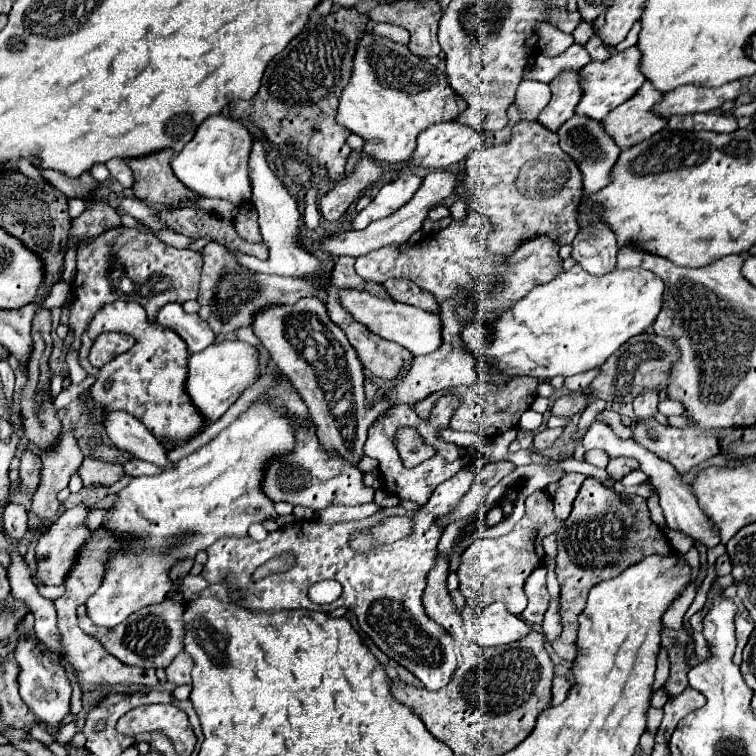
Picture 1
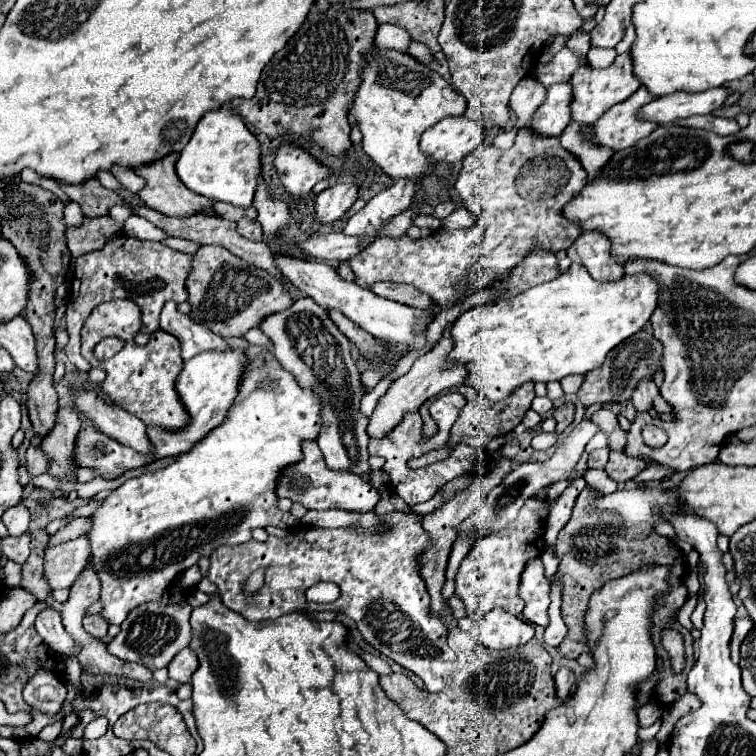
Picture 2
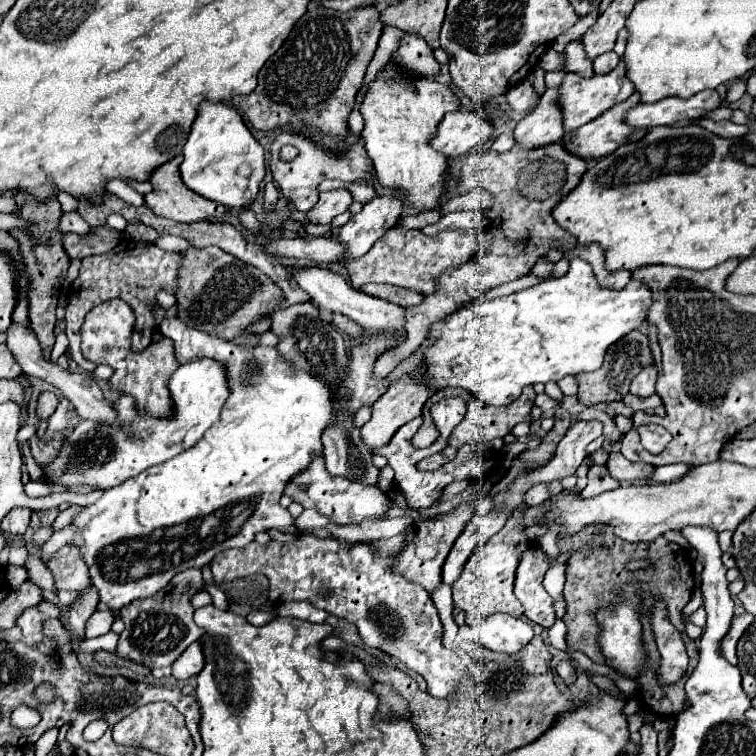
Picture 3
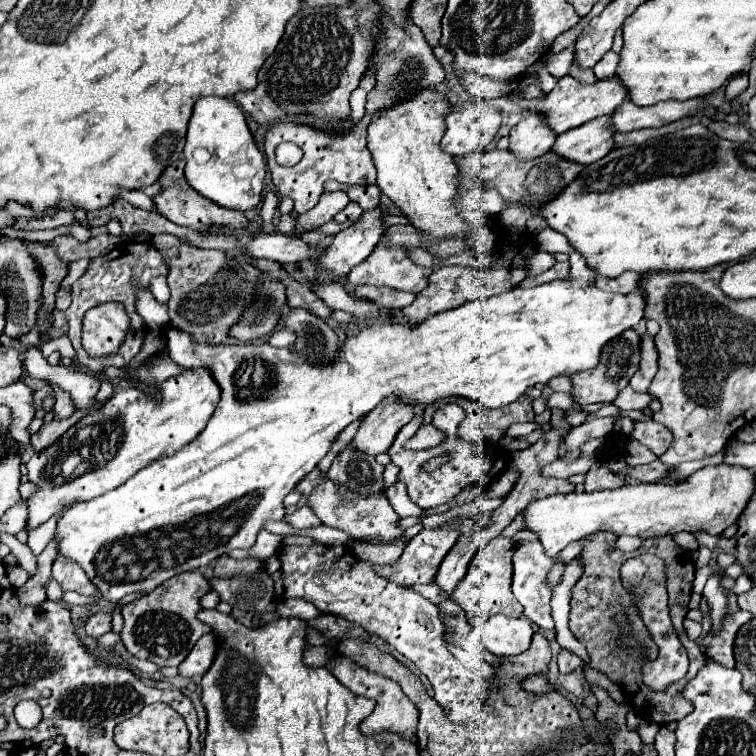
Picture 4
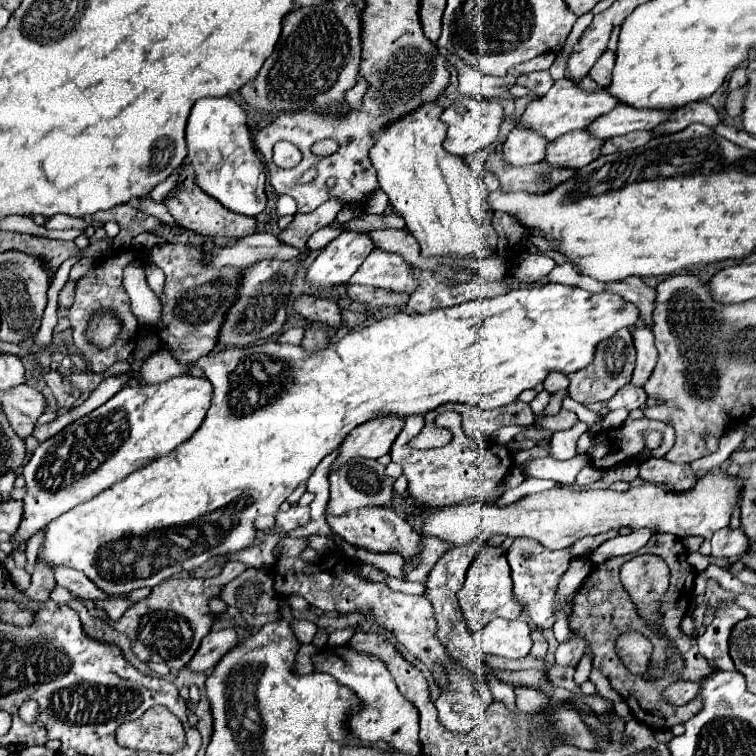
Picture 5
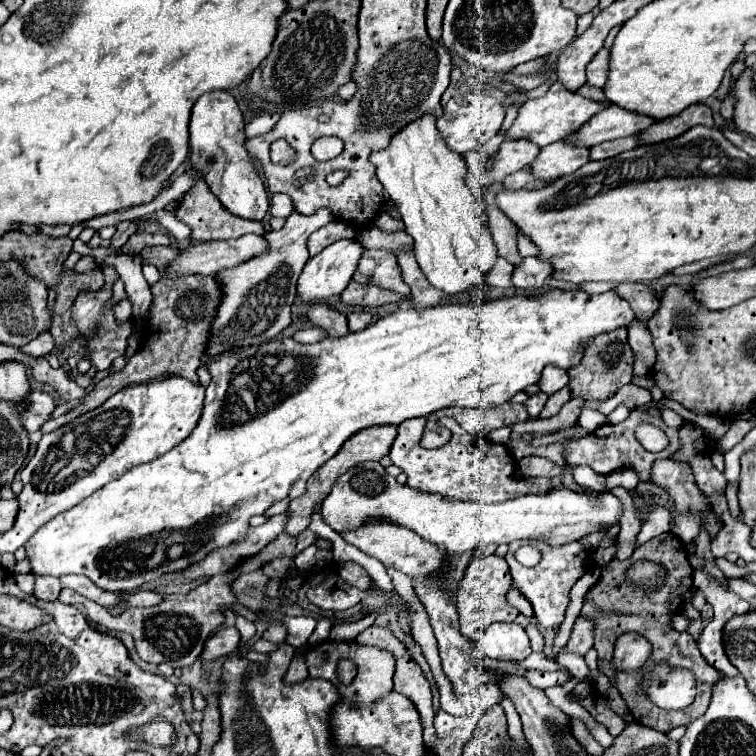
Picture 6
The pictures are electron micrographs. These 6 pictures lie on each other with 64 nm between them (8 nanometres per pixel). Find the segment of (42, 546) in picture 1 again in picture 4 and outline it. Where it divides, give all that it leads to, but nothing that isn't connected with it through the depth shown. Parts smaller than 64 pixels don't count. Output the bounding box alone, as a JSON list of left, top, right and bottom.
[52,556,96,596]

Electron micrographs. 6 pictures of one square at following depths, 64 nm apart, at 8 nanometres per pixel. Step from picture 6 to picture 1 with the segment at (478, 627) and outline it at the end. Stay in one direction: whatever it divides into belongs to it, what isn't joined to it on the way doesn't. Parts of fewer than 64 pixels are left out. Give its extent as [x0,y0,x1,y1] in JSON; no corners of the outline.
[456,490,560,614]

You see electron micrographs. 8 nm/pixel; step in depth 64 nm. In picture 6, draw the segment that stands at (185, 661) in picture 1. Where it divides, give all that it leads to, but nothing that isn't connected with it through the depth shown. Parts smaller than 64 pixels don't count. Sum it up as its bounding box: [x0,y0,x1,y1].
[200,628,240,664]

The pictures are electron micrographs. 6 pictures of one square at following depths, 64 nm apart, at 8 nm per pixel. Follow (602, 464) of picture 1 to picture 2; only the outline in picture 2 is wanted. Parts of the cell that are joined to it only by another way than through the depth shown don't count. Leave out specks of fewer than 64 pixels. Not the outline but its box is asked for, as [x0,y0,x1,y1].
[588,449,609,468]

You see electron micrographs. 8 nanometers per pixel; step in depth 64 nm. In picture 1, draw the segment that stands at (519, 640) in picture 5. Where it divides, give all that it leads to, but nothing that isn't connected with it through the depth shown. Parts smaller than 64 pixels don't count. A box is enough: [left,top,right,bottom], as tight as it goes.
[472,602,530,646]

